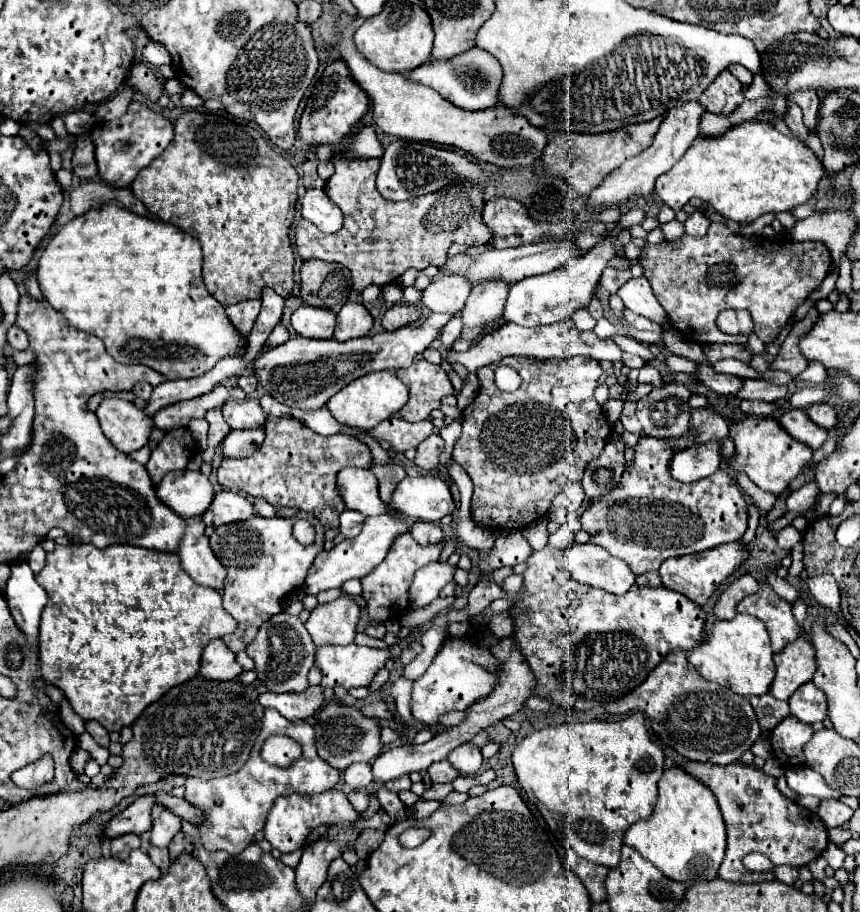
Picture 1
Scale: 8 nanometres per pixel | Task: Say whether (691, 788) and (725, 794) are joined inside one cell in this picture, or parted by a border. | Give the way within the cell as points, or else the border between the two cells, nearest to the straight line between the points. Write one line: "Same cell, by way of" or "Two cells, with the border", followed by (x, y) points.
Two cells, with the border (675, 765), (690, 774), (691, 777), (702, 782), (703, 785), (706, 785), (716, 797), (726, 829), (727, 846), (725, 849)

